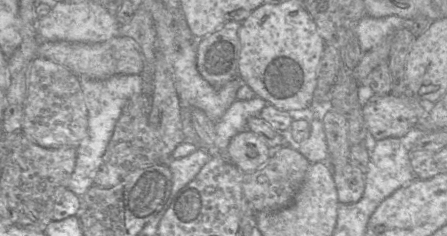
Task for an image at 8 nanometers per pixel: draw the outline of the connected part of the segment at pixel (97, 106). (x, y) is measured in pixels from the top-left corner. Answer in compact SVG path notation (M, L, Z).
M126 74L114 75L104 80L79 76L79 81L88 111L88 135L76 148L76 164L67 189L81 197L94 185L96 172L124 105L134 95L143 93L144 81L141 75Z

